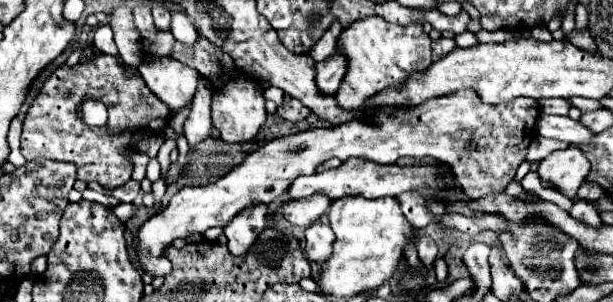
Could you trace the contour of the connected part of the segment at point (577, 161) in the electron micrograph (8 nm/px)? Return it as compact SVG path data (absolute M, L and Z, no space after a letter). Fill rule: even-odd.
M568 147L550 153L540 161L538 175L554 183L566 197L574 199L578 187L590 173L590 161L580 147Z

